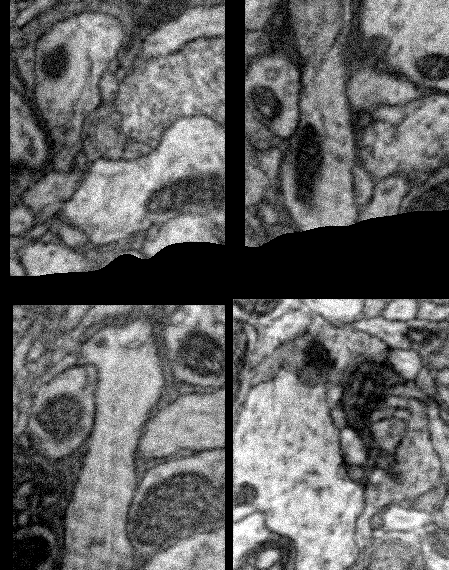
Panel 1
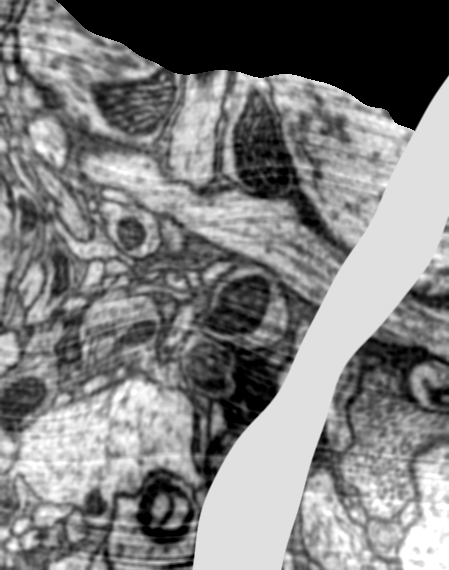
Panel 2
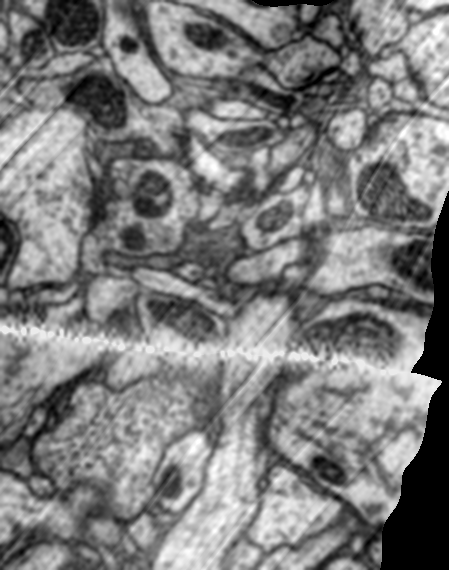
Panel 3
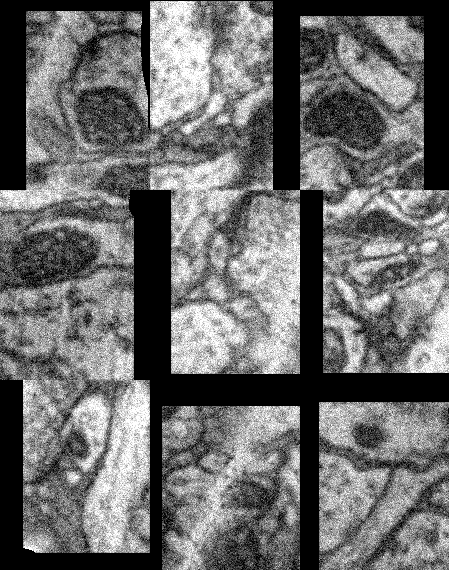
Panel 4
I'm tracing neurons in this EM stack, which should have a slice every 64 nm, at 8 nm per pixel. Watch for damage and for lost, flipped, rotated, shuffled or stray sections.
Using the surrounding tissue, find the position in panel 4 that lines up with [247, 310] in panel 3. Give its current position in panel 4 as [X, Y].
[282, 454]

